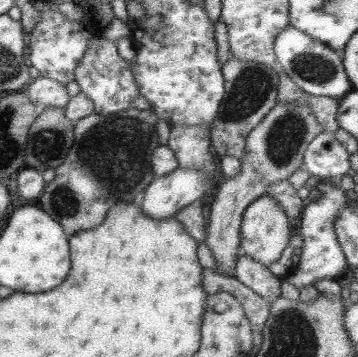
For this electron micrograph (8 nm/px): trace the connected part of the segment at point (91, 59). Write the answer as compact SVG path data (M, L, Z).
M97 36L92 41L92 44L88 45L88 48L84 51L83 57L76 65L74 74L74 80L79 84L80 91L85 93L85 95L93 101L96 113L99 114L117 114L124 109L131 107L130 105L133 99L140 94L132 74L132 69L130 68L130 62L119 56L116 45L111 40L103 37Z

